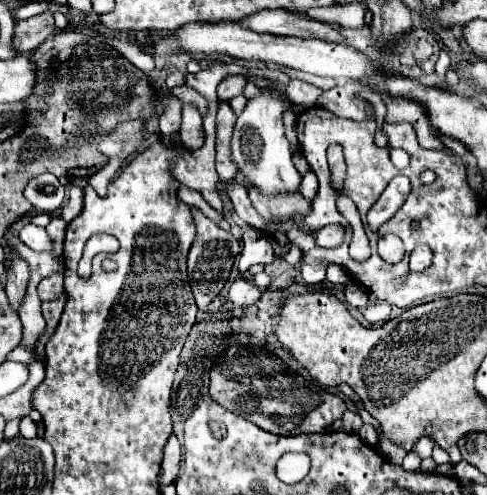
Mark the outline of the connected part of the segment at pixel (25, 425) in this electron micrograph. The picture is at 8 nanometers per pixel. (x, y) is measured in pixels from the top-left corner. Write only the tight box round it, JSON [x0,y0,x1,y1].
[20,416,36,438]

